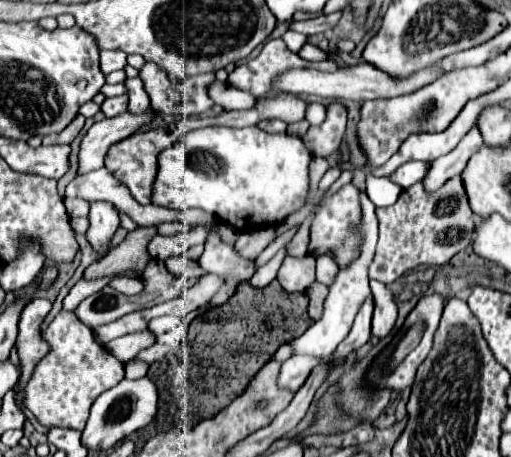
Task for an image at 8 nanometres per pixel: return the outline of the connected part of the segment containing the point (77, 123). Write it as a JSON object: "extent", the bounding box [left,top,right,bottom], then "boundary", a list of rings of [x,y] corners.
{"extent":[43,113,85,145],"boundary":[[[79,113],[63,131],[45,135],[45,137],[43,137],[43,145],[55,145],[55,143],[65,143],[65,145],[67,145],[67,143],[71,143],[71,141],[77,137],[77,133],[81,131],[83,123],[85,123],[85,117]]]}

